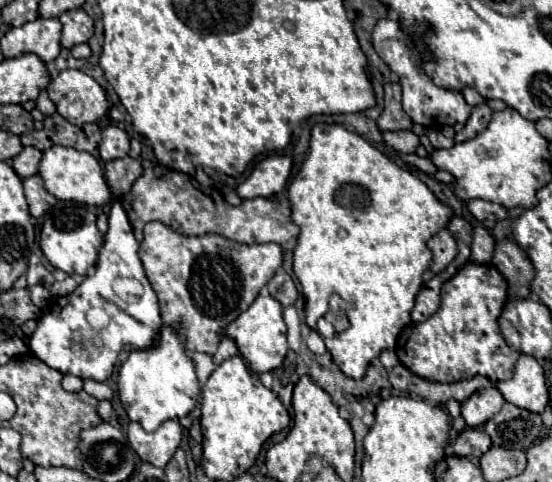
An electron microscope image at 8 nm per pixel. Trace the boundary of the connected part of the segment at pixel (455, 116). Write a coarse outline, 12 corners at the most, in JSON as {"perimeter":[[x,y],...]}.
{"perimeter":[[396,20],[374,26],[376,54],[400,78],[402,106],[426,128],[464,124],[472,106],[438,88]]}

